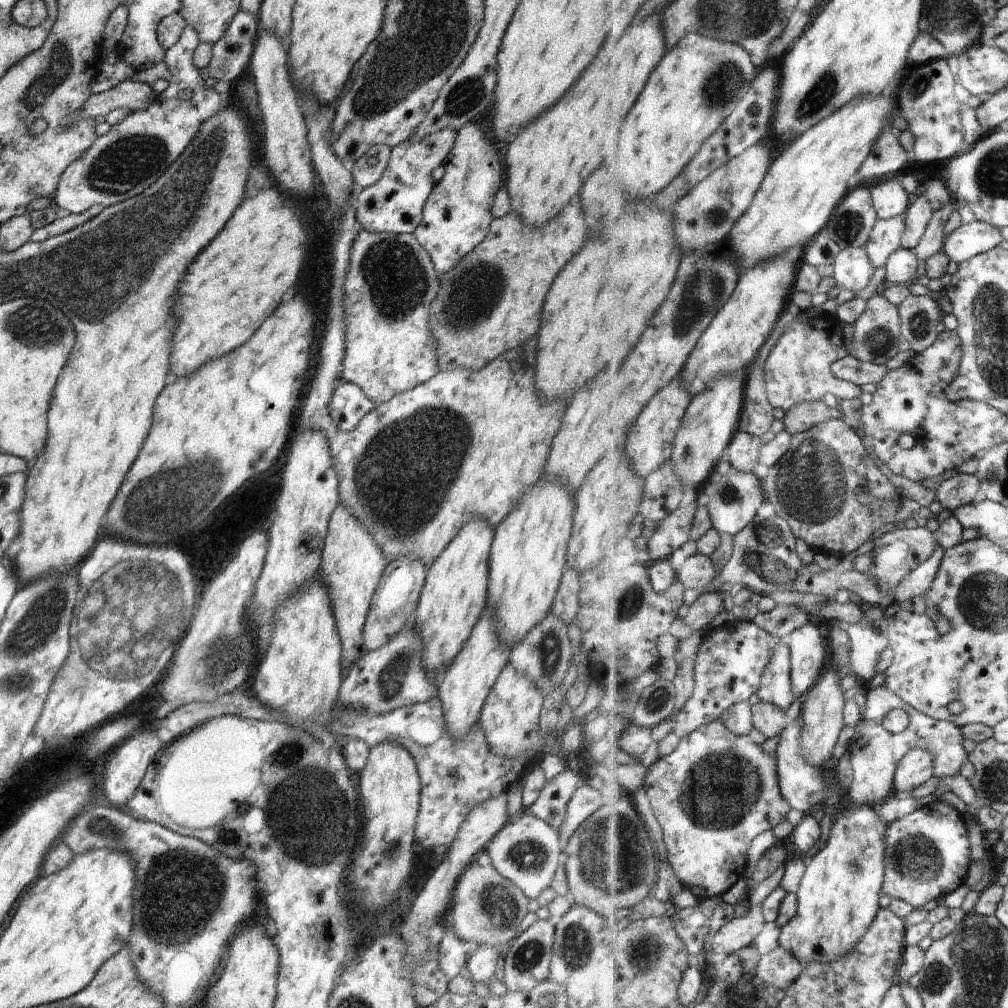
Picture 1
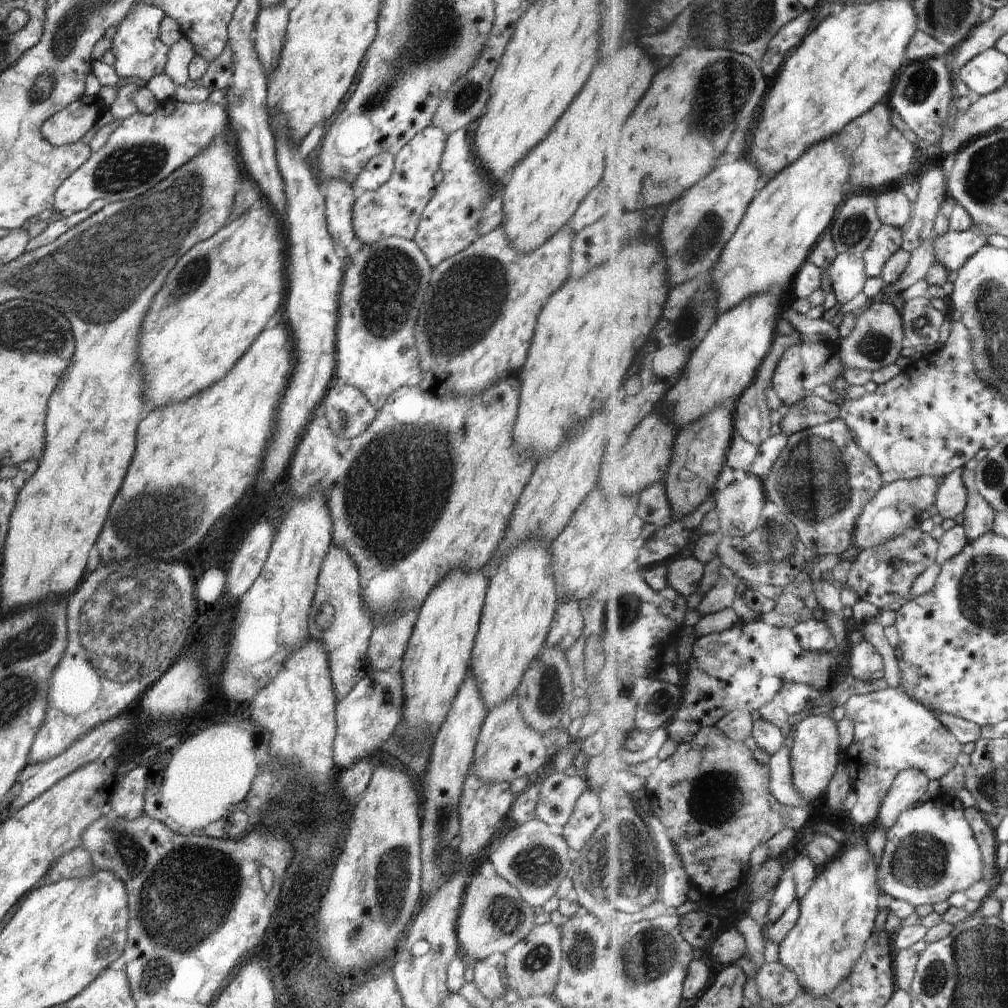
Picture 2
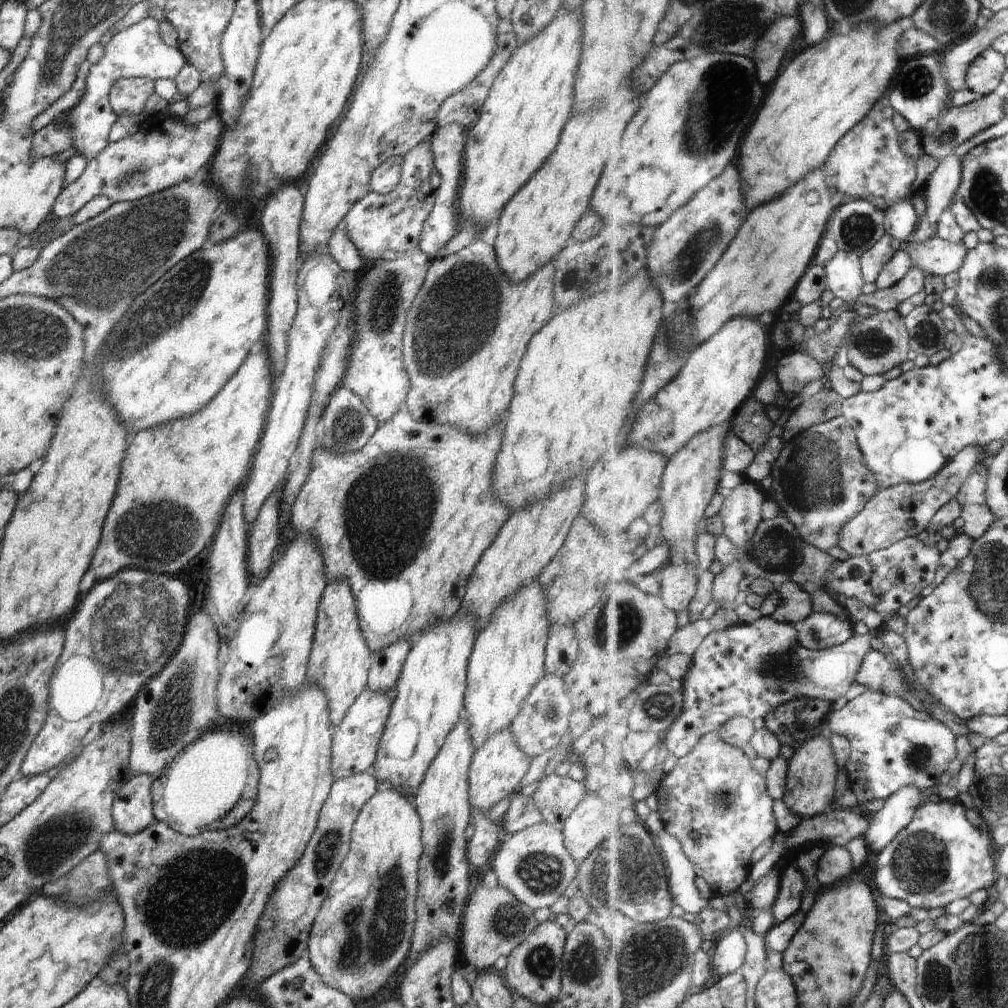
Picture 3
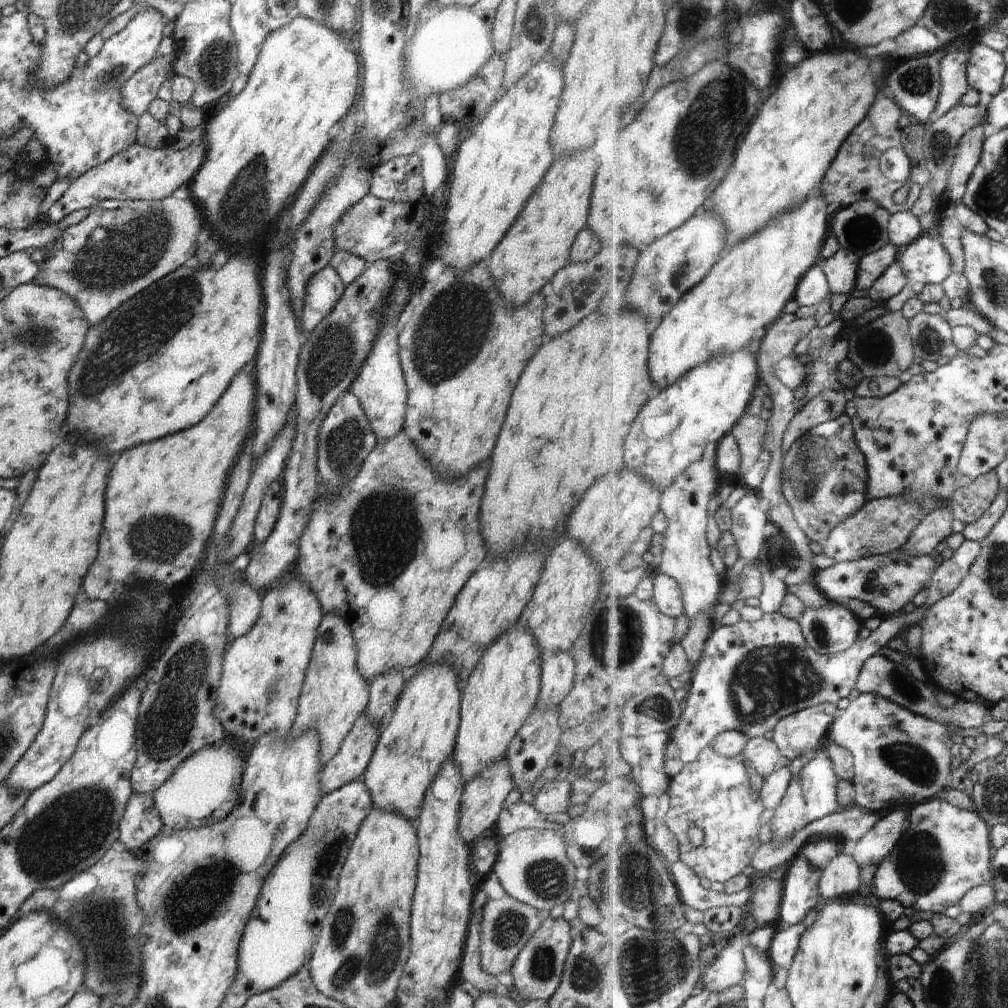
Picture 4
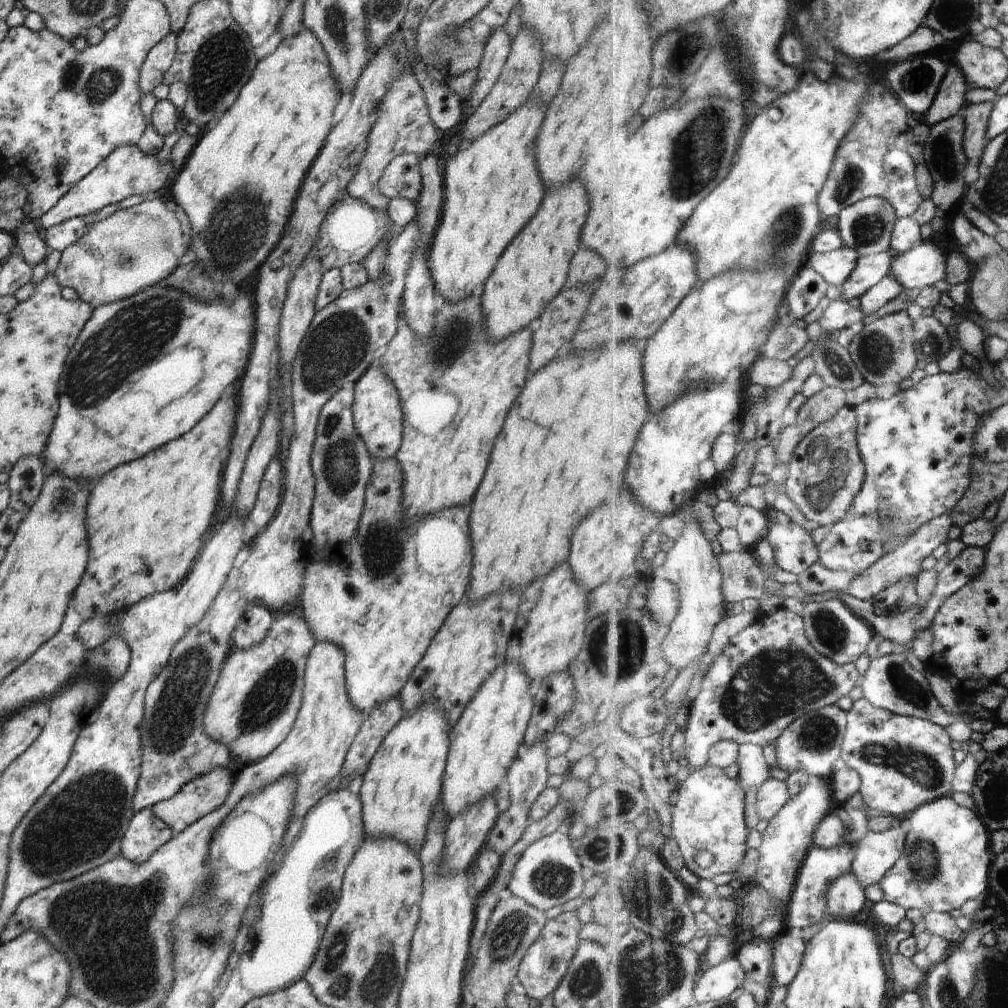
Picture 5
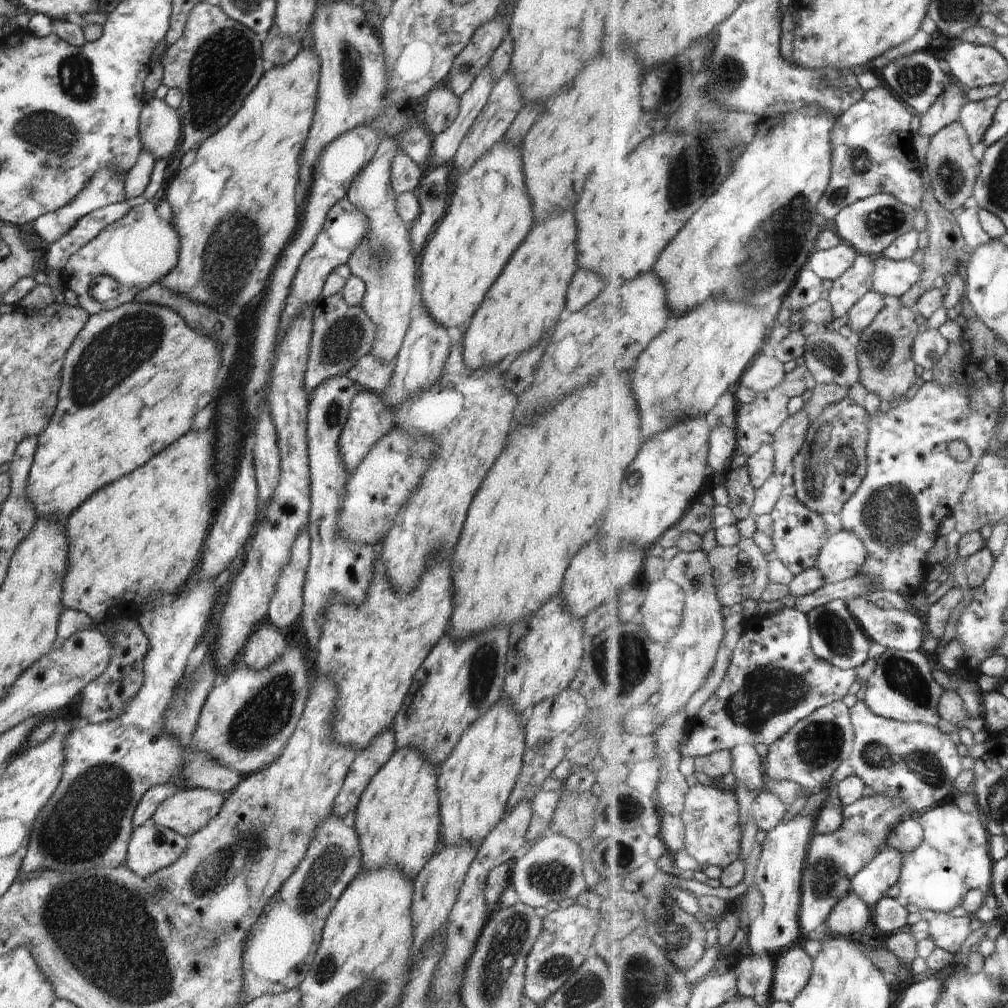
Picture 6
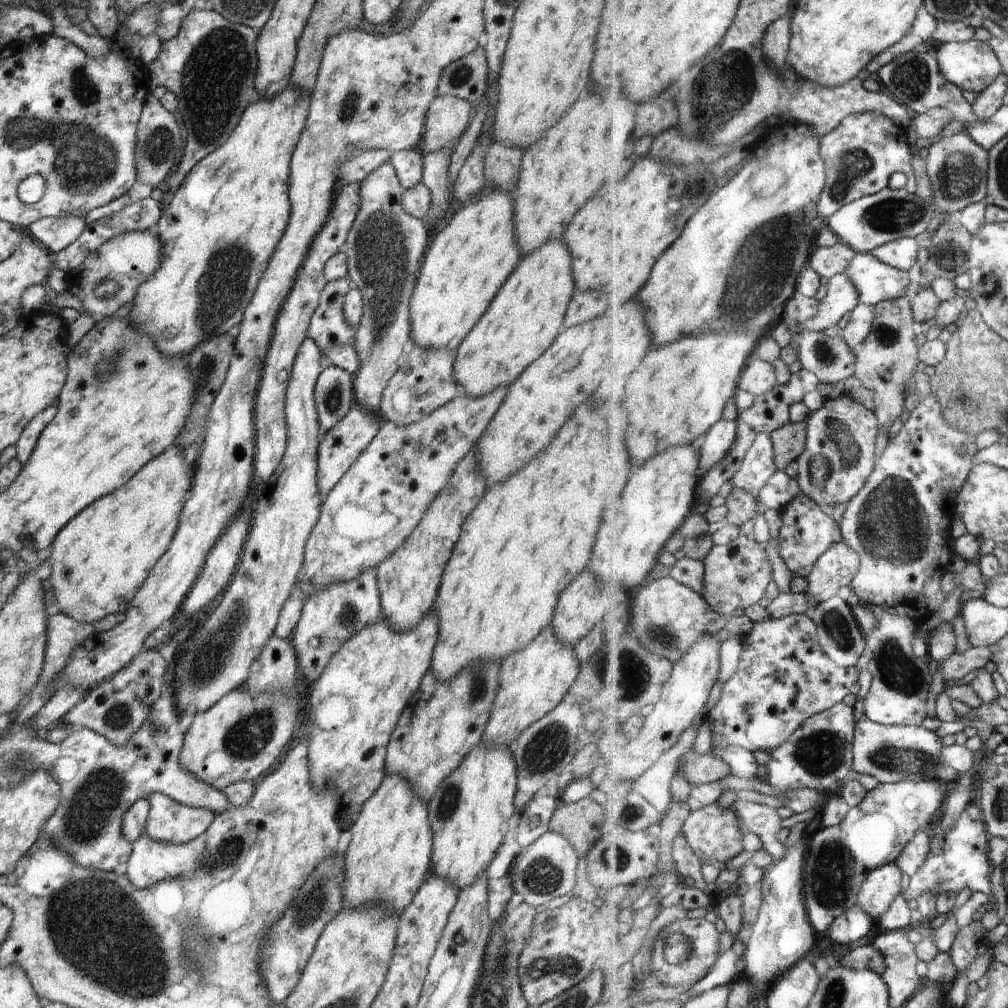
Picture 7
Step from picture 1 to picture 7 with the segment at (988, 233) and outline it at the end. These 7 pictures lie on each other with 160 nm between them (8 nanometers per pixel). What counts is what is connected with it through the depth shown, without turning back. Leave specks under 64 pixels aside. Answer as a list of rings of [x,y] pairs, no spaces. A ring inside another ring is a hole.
[[[858,253],[847,273],[858,288],[863,303],[875,307],[879,303],[907,297],[910,288],[910,274],[907,271],[885,264],[873,253]]]

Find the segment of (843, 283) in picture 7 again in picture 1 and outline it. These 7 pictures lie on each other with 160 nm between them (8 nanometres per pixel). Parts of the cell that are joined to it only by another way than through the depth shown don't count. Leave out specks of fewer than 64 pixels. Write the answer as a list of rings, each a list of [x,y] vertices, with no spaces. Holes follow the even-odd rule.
[[[904,216],[877,220],[872,238],[866,246],[876,271],[888,266],[890,257],[903,247],[906,219]]]

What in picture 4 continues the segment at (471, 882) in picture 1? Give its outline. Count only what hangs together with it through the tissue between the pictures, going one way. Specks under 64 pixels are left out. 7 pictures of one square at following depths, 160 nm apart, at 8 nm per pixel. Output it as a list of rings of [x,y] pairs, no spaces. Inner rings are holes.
[[[504,895],[500,899],[488,899],[483,906],[483,921],[481,922],[480,968],[494,976],[508,971],[522,947],[526,946],[526,942],[534,936],[541,922],[535,908],[526,906],[510,895]]]

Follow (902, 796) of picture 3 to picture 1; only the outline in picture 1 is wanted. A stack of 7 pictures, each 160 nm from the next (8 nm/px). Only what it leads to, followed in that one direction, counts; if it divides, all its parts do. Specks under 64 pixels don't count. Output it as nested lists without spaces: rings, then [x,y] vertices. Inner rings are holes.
[[[915,748],[897,770],[895,790],[912,793],[936,775],[936,757],[928,749]]]

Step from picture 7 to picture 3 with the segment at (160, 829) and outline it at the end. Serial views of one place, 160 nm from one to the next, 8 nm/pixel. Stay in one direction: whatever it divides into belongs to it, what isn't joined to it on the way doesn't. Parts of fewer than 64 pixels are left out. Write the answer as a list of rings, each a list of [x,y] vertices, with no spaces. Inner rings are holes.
[[[218,730],[202,733],[198,740],[190,743],[162,773],[154,777],[151,799],[155,820],[188,836],[238,824],[250,812],[257,795],[260,771],[254,760],[254,745],[252,738],[242,732],[224,734]]]

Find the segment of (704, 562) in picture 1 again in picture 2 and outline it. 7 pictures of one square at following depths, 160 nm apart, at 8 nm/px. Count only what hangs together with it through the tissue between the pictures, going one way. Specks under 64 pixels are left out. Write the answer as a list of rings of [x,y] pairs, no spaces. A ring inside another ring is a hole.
[[[680,556],[669,563],[669,584],[680,594],[690,596],[701,592],[701,584],[706,574],[706,564],[698,557]]]

